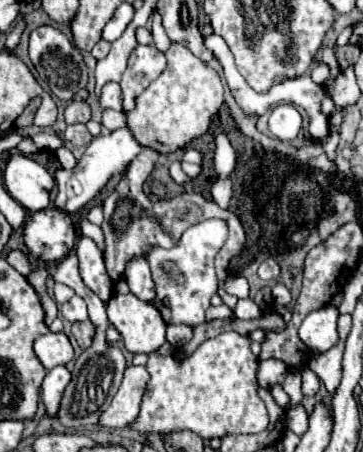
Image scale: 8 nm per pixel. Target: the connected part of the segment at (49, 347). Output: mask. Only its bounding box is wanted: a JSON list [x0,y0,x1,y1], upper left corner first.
[35,333,75,369]

